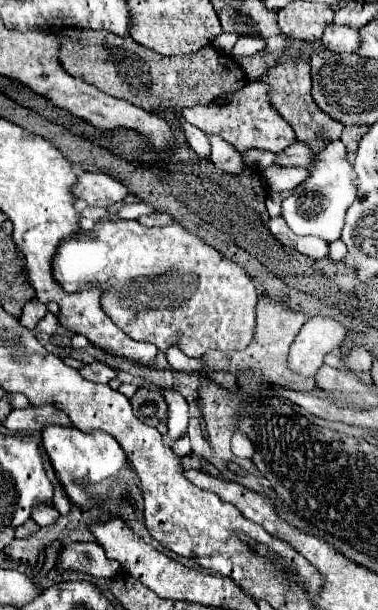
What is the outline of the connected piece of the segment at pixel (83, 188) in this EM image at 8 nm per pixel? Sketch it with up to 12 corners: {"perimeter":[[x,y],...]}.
{"perimeter":[[82,172],[72,192],[90,206],[124,202],[130,188],[108,174]]}

